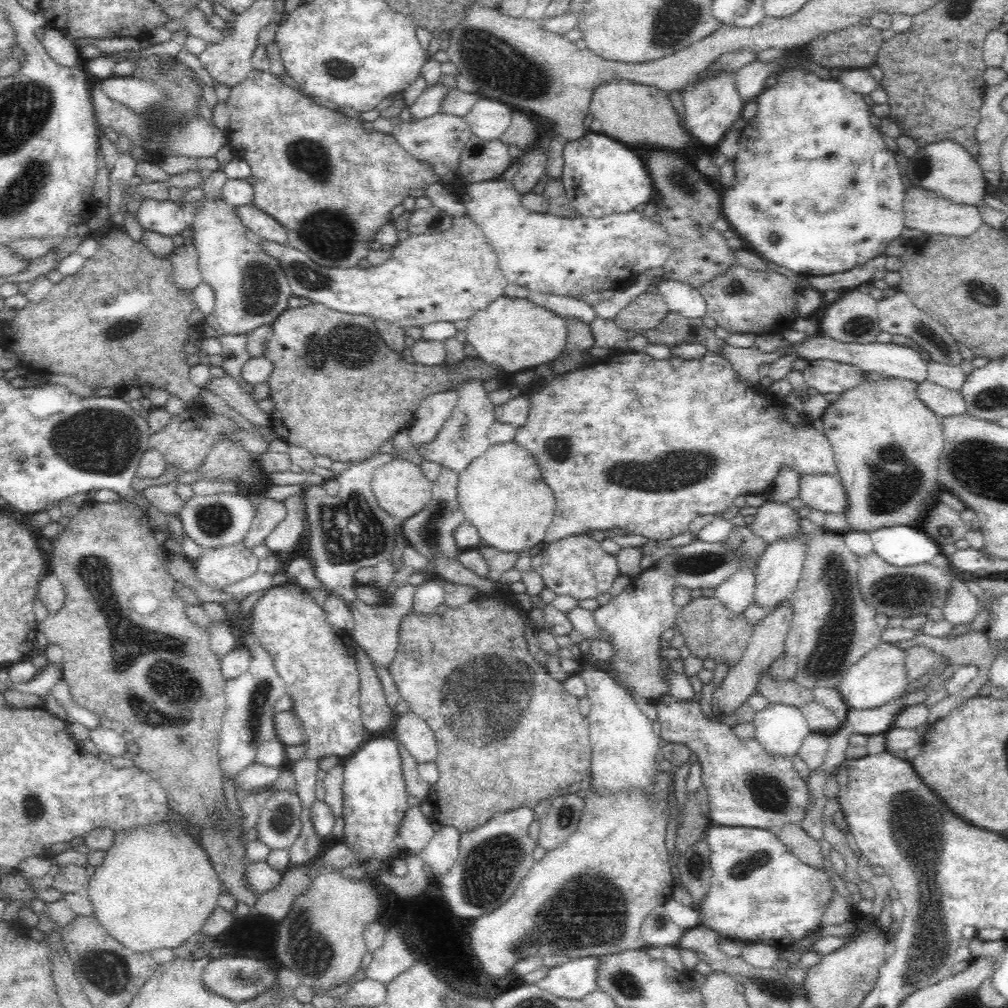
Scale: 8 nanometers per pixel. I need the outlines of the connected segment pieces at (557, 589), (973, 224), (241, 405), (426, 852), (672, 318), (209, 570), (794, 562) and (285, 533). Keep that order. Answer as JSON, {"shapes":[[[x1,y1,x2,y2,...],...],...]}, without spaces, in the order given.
{"shapes":[[[584,533,546,543,540,555,544,562,538,572,545,586,556,594,569,594,576,600,596,598,604,594,620,575,617,557,604,552,600,542]],[[914,185,905,190,903,213,906,228,916,228,928,234,967,237,983,223,978,206,950,202,947,198]],[[228,373,222,377,210,377,207,388,220,396,228,406,239,412,251,424,270,426,270,414,260,409,258,403]],[[443,825,417,854,436,880,442,878,458,858,461,832,452,825]],[[669,311,656,328,641,330,648,342,676,346,682,343,703,344,708,351,719,352,719,348,726,343,714,335,714,331,702,323,702,319,686,318,680,313]],[[243,542,233,545,210,548,193,564,195,577,206,586,216,590,223,590,225,586,234,584,252,573,257,572,259,559,244,546]],[[793,537,792,539,783,539,768,544,766,551,762,554,755,570,755,593,753,594,753,603,761,606,768,612,778,608,782,601,791,596,793,590,797,587,800,580,804,560,806,560,806,537]],[[292,494,283,503,288,512,285,520,263,540,271,551,281,552,285,556,280,572,286,570,286,564,293,558,296,547,299,547,299,539,303,538,307,531,303,494]]]}

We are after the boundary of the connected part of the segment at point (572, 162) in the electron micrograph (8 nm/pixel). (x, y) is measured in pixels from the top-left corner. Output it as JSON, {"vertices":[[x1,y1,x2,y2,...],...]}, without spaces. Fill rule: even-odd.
{"vertices":[[588,130,578,138,578,141,566,142,563,149,563,161,561,179,563,187,568,195,568,200,582,216,600,218,614,213,627,213,634,210,636,206,648,205,652,200,654,183,652,183,652,177,637,150,602,132,596,133]]}

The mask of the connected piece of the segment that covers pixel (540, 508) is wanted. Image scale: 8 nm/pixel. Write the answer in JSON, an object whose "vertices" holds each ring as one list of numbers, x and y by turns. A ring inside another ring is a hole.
{"vertices":[[513,440,491,444,481,457,470,462,459,474,457,492,458,505,467,523,478,529,482,546,496,548,502,552,522,553,543,542,556,510,554,492,546,485,545,480,542,480,536,458,532,458,523,446,514,444]]}

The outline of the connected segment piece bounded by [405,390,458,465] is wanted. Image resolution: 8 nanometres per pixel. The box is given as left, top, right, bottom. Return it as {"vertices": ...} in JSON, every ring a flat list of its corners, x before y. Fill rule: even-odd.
{"vertices":[[454,390,430,394,421,401,420,406,413,414,412,426,409,431,409,445,405,459,414,464,420,464,420,446,434,440,436,432,448,420,456,406,458,393]]}

